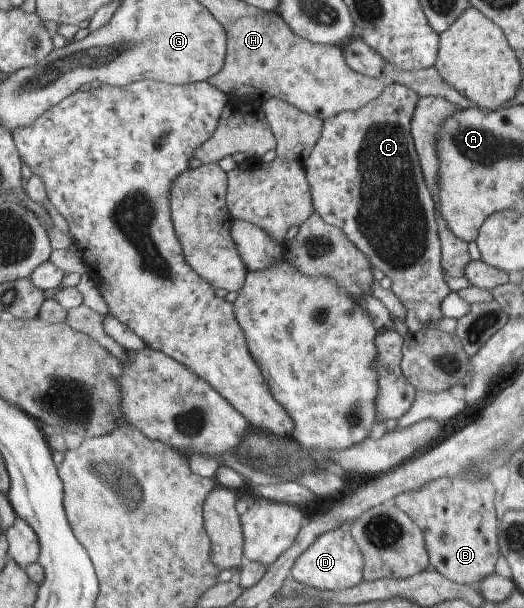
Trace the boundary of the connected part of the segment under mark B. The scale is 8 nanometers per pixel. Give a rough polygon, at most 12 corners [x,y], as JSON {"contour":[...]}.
{"contour":[[440,477],[397,494],[429,566],[477,586],[501,569],[494,486]]}

